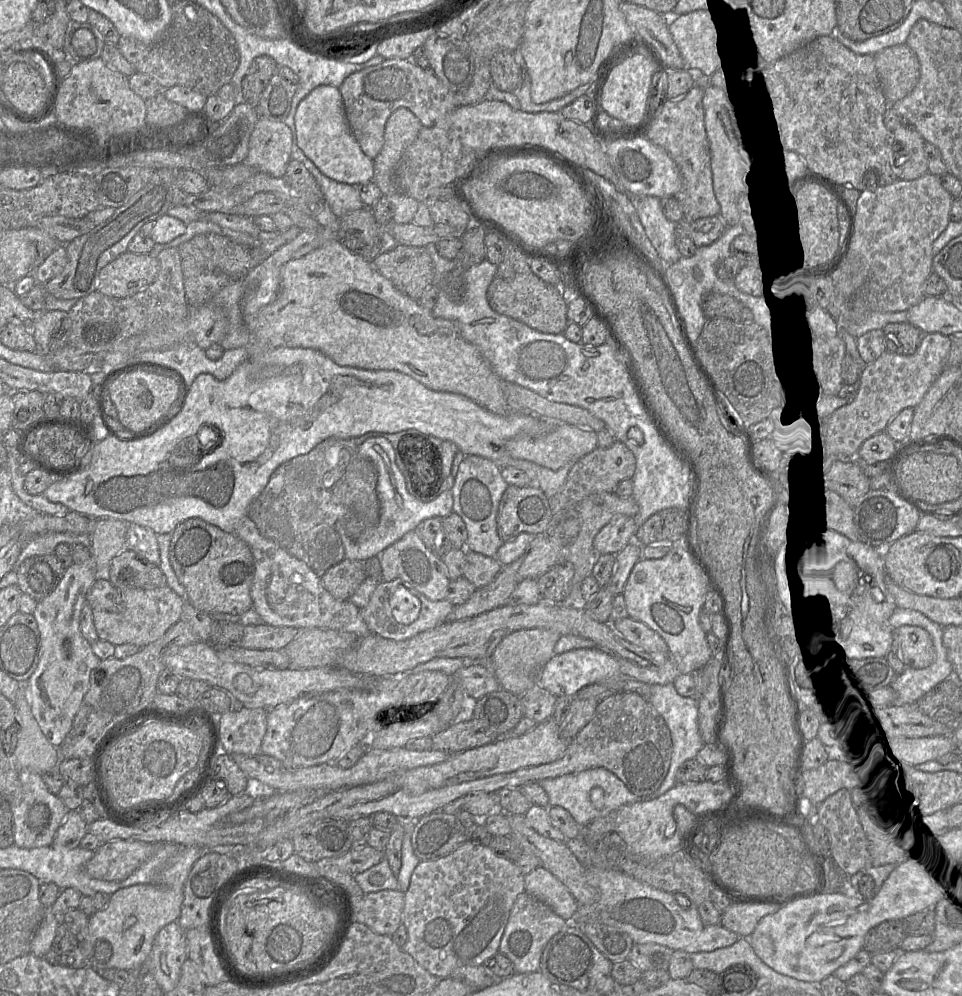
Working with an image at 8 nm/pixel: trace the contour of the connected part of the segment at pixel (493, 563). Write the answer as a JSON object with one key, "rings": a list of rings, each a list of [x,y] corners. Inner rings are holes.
{"rings":[[[466,551],[463,577],[479,589],[488,585],[503,568],[496,558]]]}

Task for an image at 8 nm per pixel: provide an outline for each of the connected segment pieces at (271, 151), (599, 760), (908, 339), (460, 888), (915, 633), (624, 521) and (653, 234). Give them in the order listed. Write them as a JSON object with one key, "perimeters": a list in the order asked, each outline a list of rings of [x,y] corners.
{"perimeters":[[[[259,117],[249,140],[246,159],[242,162],[274,178],[283,178],[290,161],[292,135],[280,121]]],[[[635,692],[610,693],[598,701],[591,721],[569,741],[564,754],[552,762],[446,785],[421,794],[411,794],[398,789],[379,799],[355,802],[342,809],[343,812],[350,812],[350,819],[370,817],[377,812],[389,812],[400,820],[416,820],[435,810],[442,810],[448,803],[472,792],[496,793],[504,787],[520,788],[530,781],[538,782],[596,767],[611,771],[635,795],[648,795],[662,785],[670,768],[672,749],[671,733],[667,724],[646,698]]],[[[910,322],[889,323],[883,328],[886,350],[900,354],[913,354],[919,347],[923,332]]],[[[469,840],[438,859],[420,861],[404,893],[402,923],[407,930],[407,941],[401,949],[438,978],[449,977],[460,966],[484,965],[499,953],[512,905],[523,892],[524,875],[513,861],[498,857],[487,846]]],[[[904,625],[893,629],[893,640],[898,645],[898,657],[905,668],[922,669],[936,658],[933,640],[918,626]]],[[[615,516],[597,533],[593,541],[595,556],[616,555],[635,539],[637,527],[633,517]]],[[[632,196],[633,204],[646,235],[667,266],[677,262],[682,255],[675,244],[676,224],[666,218],[660,198]]]]}

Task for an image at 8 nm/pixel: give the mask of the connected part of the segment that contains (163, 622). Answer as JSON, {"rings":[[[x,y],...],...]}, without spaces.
{"rings":[[[170,587],[119,590],[122,605],[119,613],[93,609],[93,621],[100,640],[114,646],[133,644],[142,648],[160,639],[181,617],[184,600]]]}

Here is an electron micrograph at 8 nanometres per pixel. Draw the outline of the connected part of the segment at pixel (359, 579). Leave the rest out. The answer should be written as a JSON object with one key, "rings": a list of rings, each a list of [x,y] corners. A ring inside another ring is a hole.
{"rings":[[[344,558],[321,577],[323,587],[338,600],[348,600],[367,577],[365,561]]]}

